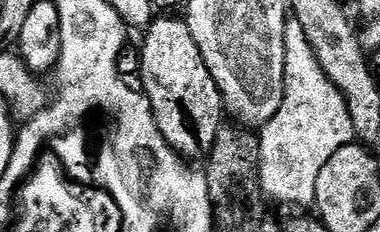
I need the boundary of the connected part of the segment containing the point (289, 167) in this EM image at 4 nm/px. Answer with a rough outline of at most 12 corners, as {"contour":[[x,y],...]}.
{"contour":[[303,29],[284,33],[285,96],[260,128],[261,189],[316,204],[354,142],[351,113]]}

